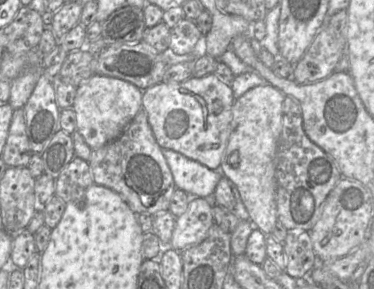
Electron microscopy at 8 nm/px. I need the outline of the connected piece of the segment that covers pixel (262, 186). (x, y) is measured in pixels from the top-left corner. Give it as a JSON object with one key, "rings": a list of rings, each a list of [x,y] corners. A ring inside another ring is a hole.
{"rings":[[[270,84],[256,86],[235,100],[221,174],[238,189],[255,228],[271,235],[277,222],[276,155],[282,131],[285,95]]]}

